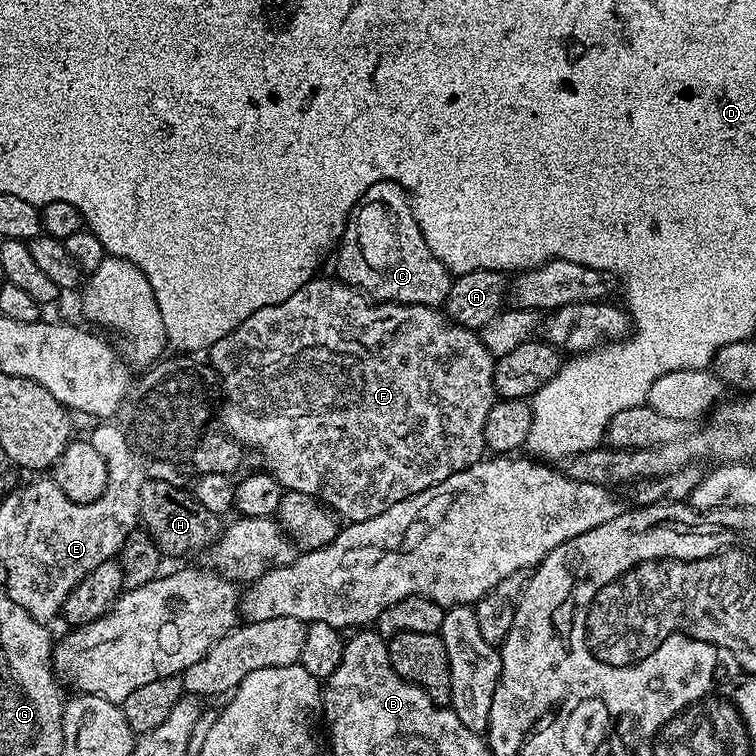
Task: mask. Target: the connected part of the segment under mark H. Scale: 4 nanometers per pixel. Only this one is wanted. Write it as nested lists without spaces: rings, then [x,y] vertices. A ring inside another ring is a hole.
[[[145,479],[140,495],[140,524],[145,532],[154,538],[161,553],[168,556],[184,556],[195,548],[203,549],[214,540],[220,539],[222,531],[221,517],[214,515],[202,502],[198,502],[191,491],[183,487]]]

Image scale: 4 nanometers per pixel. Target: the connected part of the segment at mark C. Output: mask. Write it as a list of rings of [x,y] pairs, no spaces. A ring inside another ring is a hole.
[[[393,180],[374,182],[374,186],[370,186],[370,190],[366,190],[366,194],[362,194],[362,198],[352,207],[335,256],[335,275],[345,284],[359,288],[364,295],[371,296],[377,302],[421,304],[427,308],[440,308],[452,289],[453,273],[442,262],[438,262],[430,246],[426,246],[426,238],[422,238],[422,230],[418,226],[416,215],[412,213],[408,193]]]

